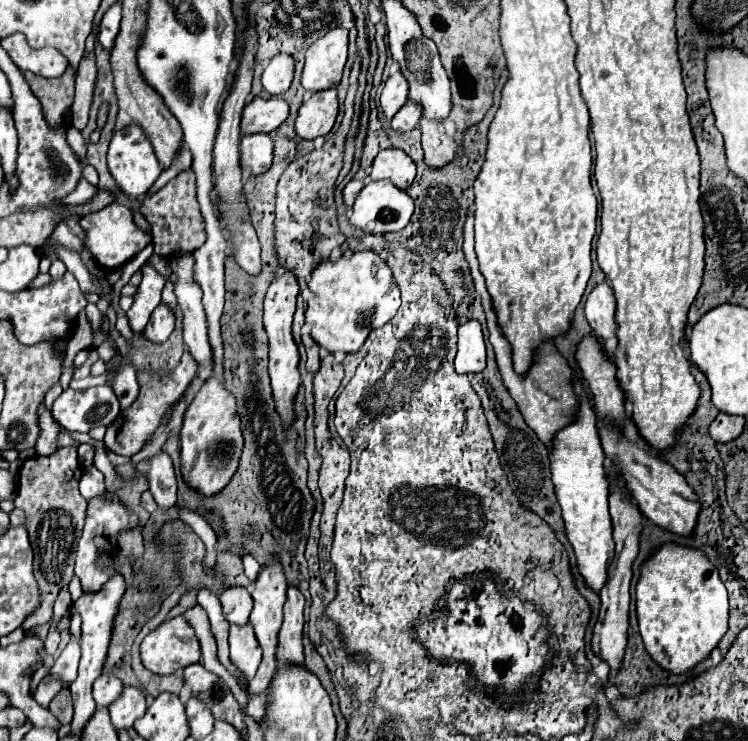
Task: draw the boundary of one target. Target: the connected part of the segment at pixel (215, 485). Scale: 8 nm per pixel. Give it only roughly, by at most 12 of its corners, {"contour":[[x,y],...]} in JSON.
{"contour":[[212,376],[184,414],[180,472],[202,496],[242,454],[236,400]]}

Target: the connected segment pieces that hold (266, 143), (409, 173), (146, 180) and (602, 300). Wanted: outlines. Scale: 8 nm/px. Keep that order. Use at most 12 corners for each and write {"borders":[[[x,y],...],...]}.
{"borders":[[[268,134],[242,136],[240,166],[264,174],[272,164]],[[382,150],[370,172],[372,180],[390,180],[404,190],[416,176],[406,152]],[[136,124],[114,132],[108,148],[118,188],[142,198],[162,166]],[[608,282],[588,294],[584,312],[604,340],[616,336],[616,300]]]}

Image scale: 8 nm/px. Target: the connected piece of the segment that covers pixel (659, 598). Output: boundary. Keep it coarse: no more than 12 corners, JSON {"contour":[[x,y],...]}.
{"contour":[[702,550],[644,562],[646,652],[676,676],[728,630],[728,594]]}

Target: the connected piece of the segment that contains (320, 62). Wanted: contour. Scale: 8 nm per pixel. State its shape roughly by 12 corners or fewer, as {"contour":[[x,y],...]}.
{"contour":[[334,28],[306,50],[302,86],[342,80],[348,30]]}

